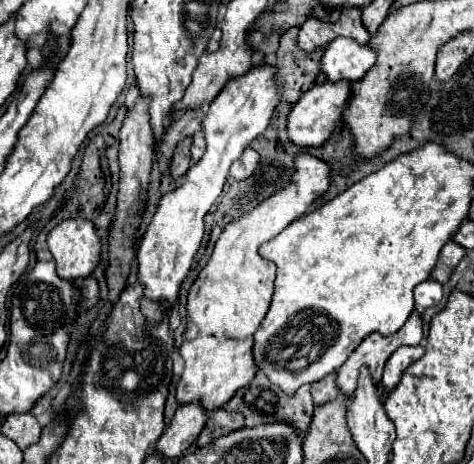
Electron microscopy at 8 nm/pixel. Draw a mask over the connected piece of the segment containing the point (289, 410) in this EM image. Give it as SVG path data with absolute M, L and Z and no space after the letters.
M259 370L255 374L255 378L251 380L251 384L237 390L237 394L225 404L225 410L241 412L245 416L245 426L259 426L259 424L267 424L267 422L285 420L285 422L297 426L297 430L301 430L301 434L305 434L309 428L309 422L313 418L313 408L315 408L309 388L311 386L305 384L293 396L289 396L279 386L273 386L273 382L269 382L269 378L265 378L265 374L261 374L261 370Z

